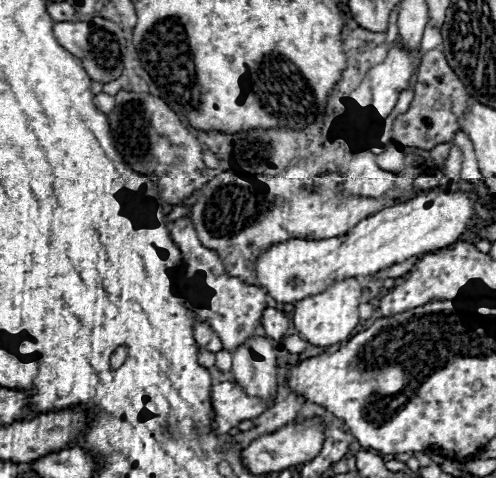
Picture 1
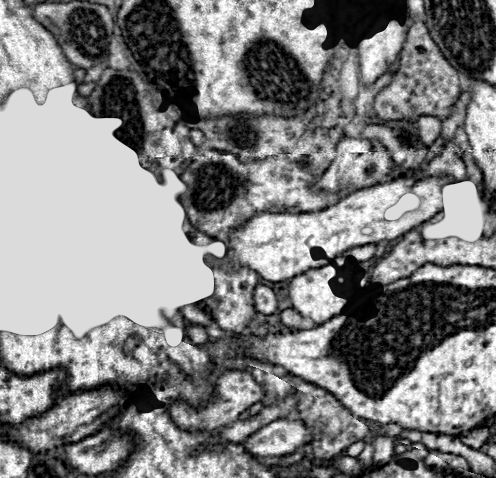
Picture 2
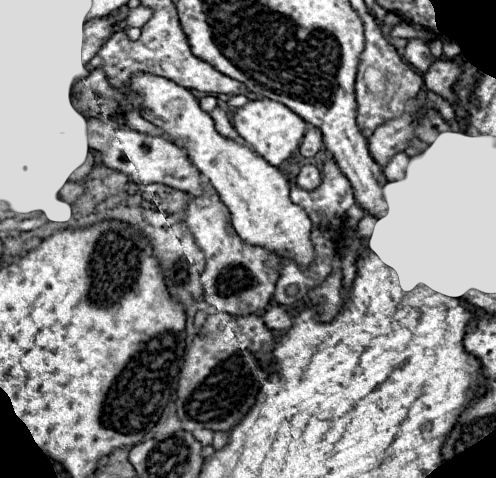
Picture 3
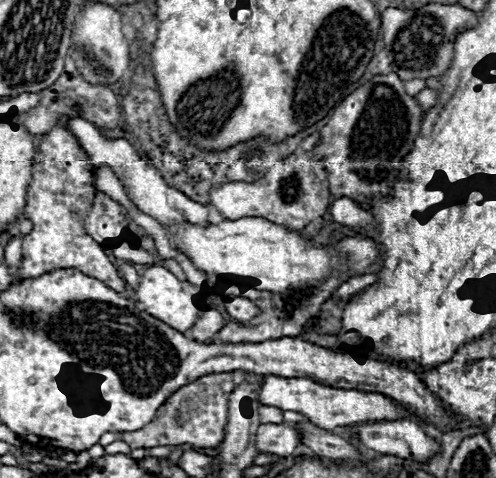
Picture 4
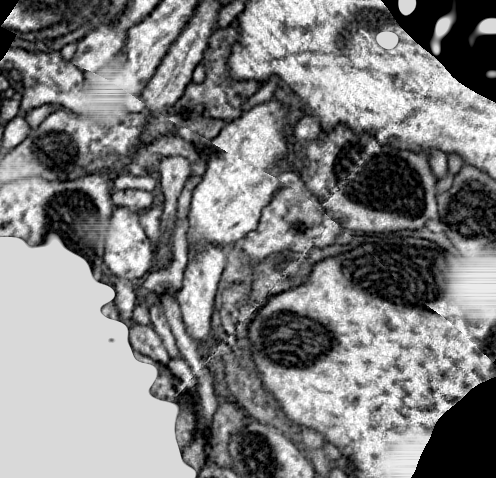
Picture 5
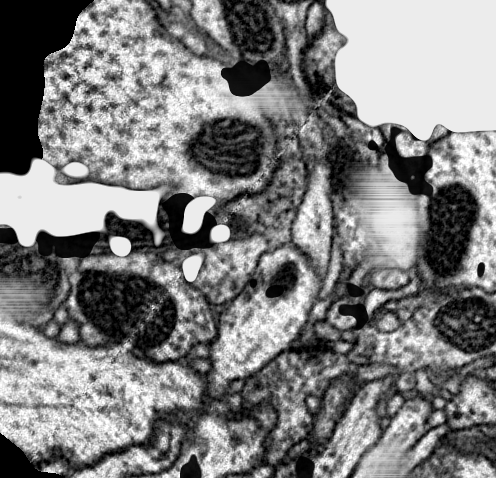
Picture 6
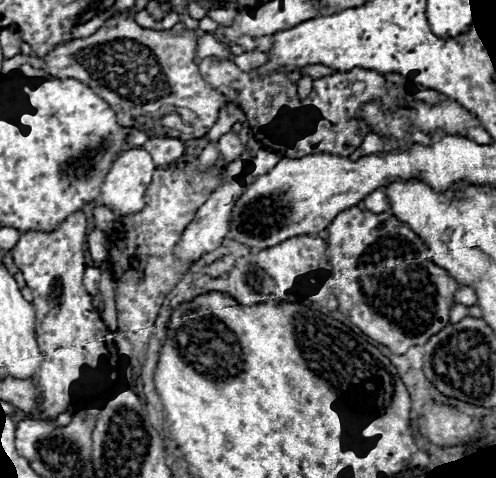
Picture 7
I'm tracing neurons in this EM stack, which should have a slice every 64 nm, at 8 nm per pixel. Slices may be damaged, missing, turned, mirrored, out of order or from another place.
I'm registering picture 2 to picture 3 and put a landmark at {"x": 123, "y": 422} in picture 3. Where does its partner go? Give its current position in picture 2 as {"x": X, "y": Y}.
{"x": 140, "y": 18}

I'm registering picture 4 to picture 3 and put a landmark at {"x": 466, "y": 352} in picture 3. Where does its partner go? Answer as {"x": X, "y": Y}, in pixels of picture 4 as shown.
{"x": 467, "y": 354}

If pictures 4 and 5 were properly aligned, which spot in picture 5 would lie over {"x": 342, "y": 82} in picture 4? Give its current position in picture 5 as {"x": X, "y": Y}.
{"x": 393, "y": 248}

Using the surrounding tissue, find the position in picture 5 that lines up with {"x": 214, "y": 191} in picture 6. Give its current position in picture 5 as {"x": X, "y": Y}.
{"x": 301, "y": 296}

